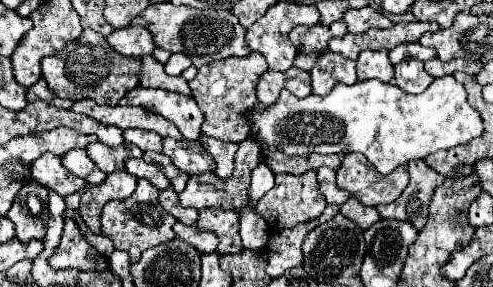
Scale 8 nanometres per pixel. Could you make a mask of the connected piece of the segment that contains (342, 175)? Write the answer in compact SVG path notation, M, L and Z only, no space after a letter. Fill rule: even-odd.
M345 154L337 170L337 186L351 192L365 206L379 206L397 200L409 184L409 172L399 166L389 176L379 174L363 154Z

